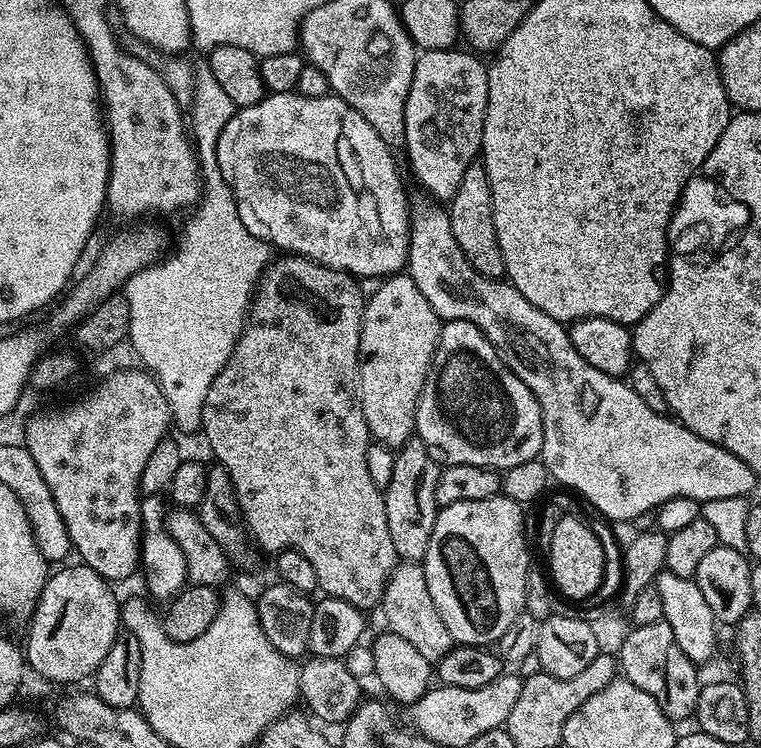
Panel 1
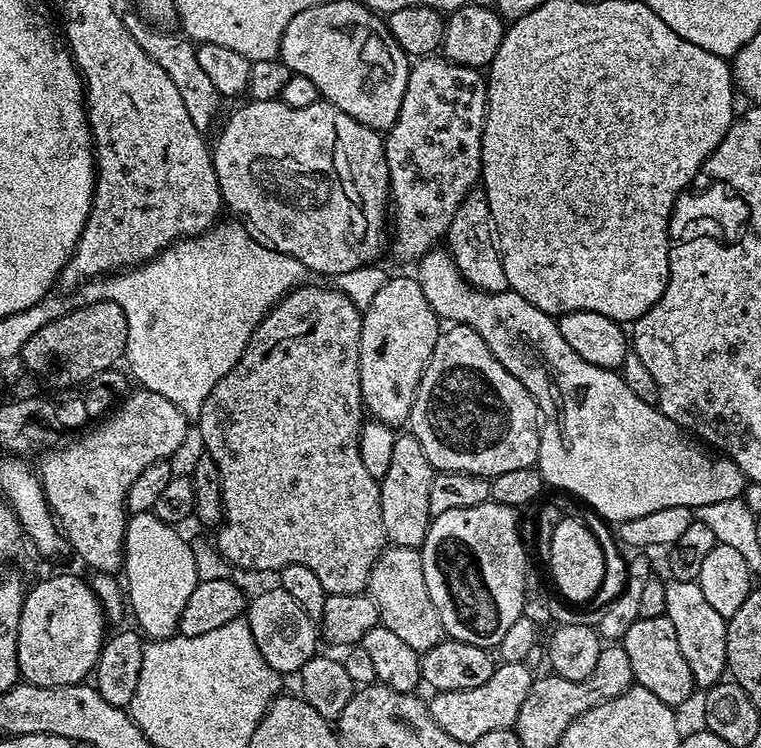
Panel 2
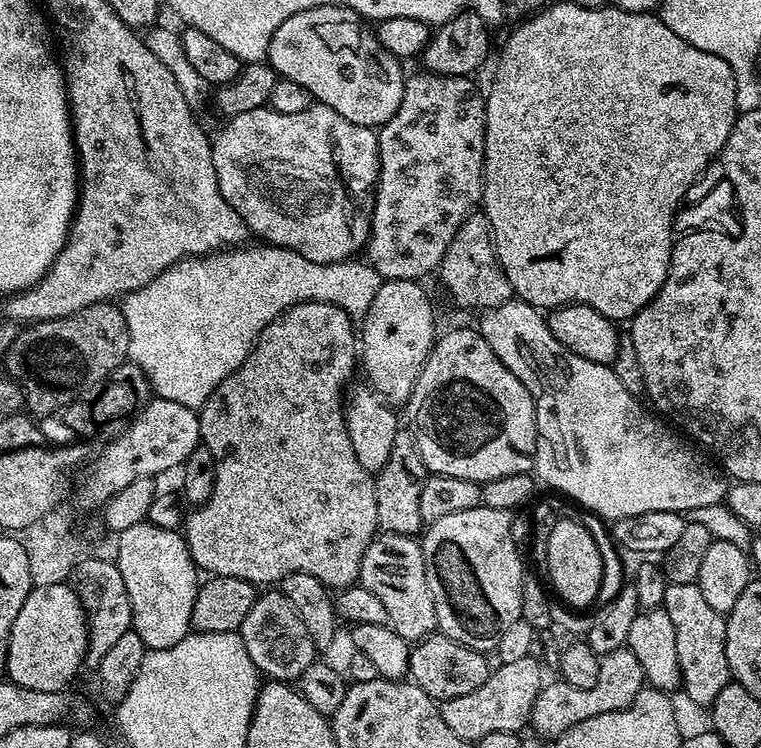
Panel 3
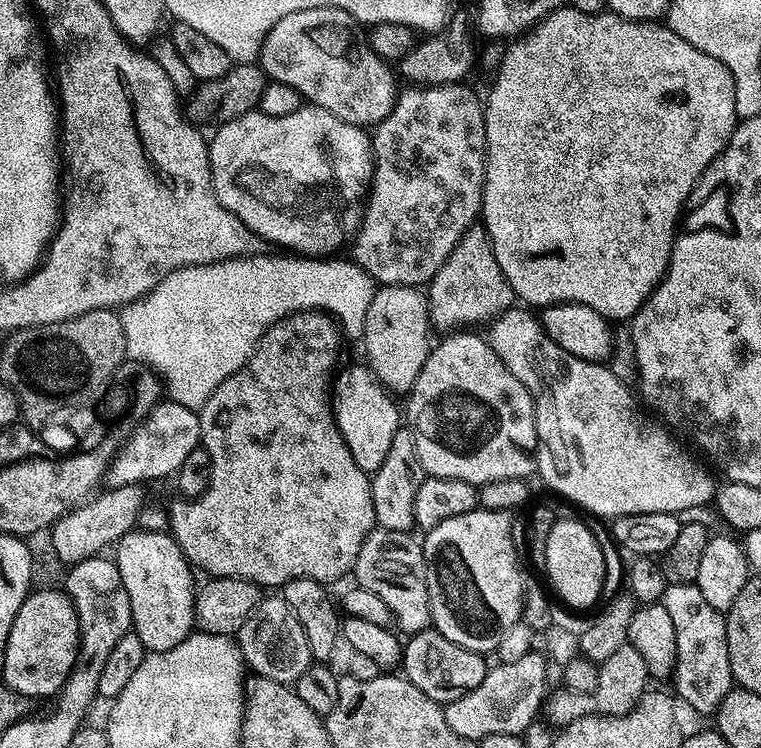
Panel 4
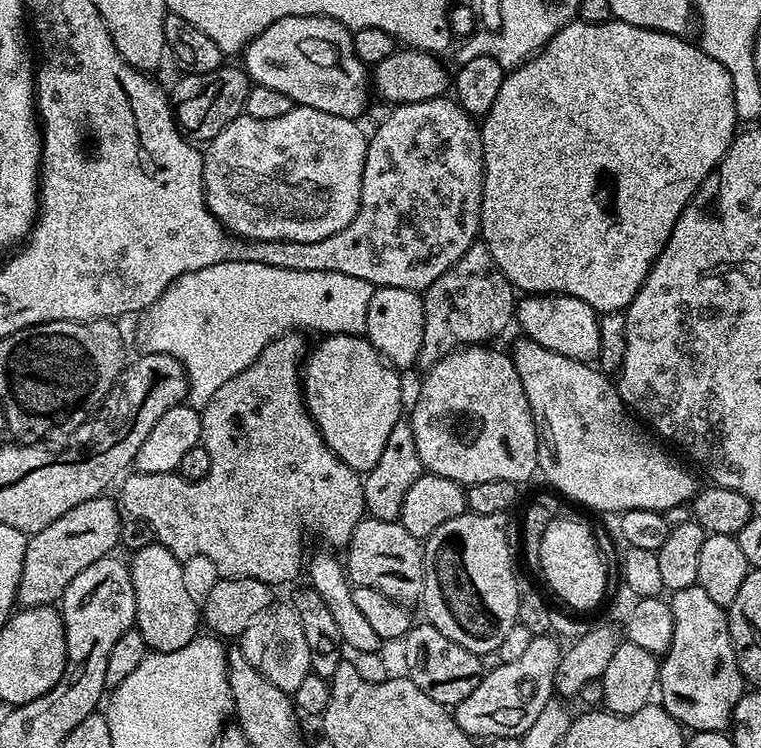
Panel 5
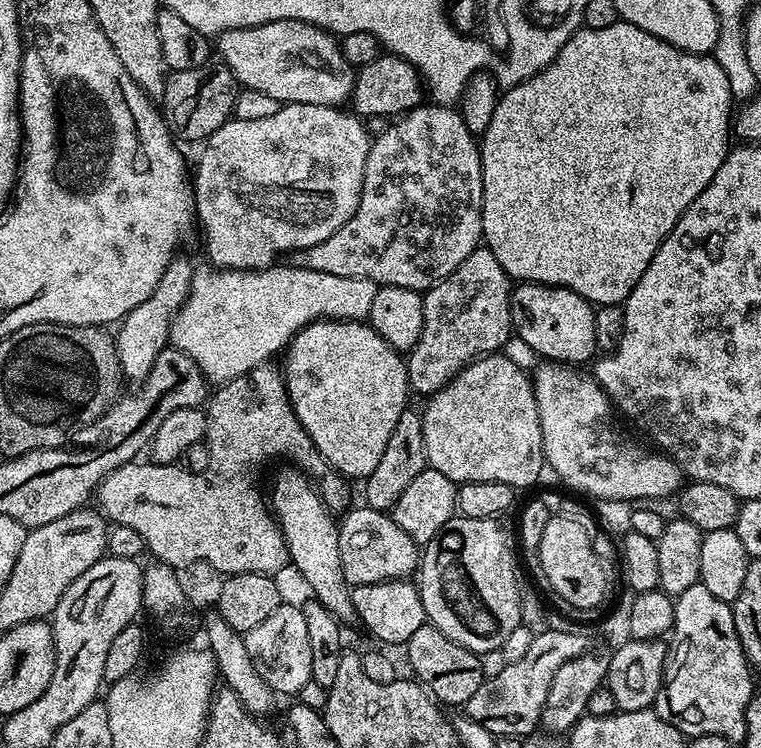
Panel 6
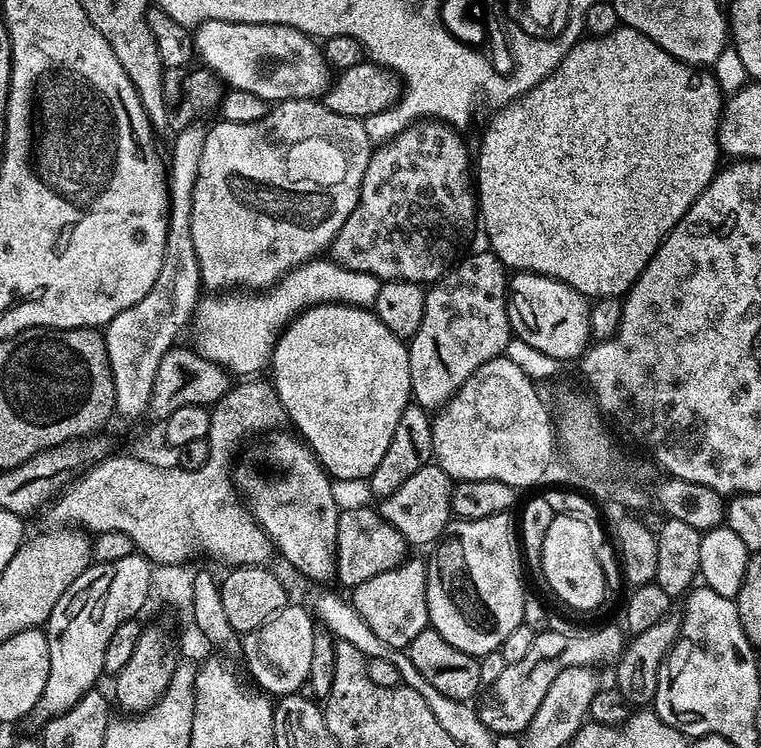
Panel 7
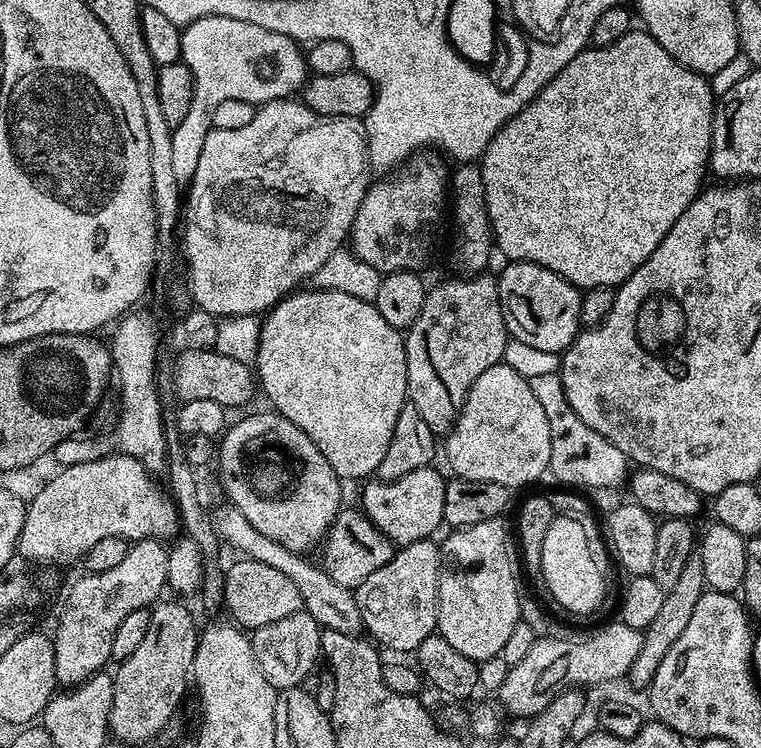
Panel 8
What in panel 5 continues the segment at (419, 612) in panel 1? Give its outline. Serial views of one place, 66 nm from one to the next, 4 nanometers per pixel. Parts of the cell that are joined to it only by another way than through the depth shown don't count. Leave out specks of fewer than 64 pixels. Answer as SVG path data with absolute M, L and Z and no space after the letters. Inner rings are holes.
M365 518L346 546L346 575L357 588L378 590L398 604L412 606L424 595L424 545L395 520Z

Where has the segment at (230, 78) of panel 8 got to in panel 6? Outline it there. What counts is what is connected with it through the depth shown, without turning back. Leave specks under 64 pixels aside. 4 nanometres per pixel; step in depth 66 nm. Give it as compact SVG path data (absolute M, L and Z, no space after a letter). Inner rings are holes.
M279 20L253 28L239 28L236 31L221 32L215 37L214 48L220 51L223 67L229 68L234 74L237 85L260 90L270 98L285 104L313 104L335 108L343 105L352 95L354 69L344 61L339 39L323 28L315 28L313 24L297 20Z

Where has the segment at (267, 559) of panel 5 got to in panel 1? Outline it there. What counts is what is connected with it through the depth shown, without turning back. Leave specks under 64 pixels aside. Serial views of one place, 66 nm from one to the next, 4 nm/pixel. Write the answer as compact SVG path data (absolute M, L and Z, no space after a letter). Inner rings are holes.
M281 255L260 277L256 295L252 297L252 307L248 310L248 322L226 366L218 374L218 378L214 378L210 391L206 393L200 426L202 436L208 439L208 444L216 455L215 459L228 472L240 507L239 515L255 547L261 553L272 552L271 554L293 548L298 554L302 554L302 558L310 561L310 566L314 566L314 574L318 574L320 583L319 591L324 596L342 598L354 606L371 610L375 604L377 607L383 601L384 587L388 585L392 571L396 568L398 557L394 550L394 541L390 539L390 526L386 526L383 491L374 486L370 470L366 466L370 437L360 398L356 394L356 367L360 364L360 324L364 321L365 303L366 297L360 291L357 277L351 276L349 272L343 272L341 268L327 268L313 260L307 260L304 256Z

